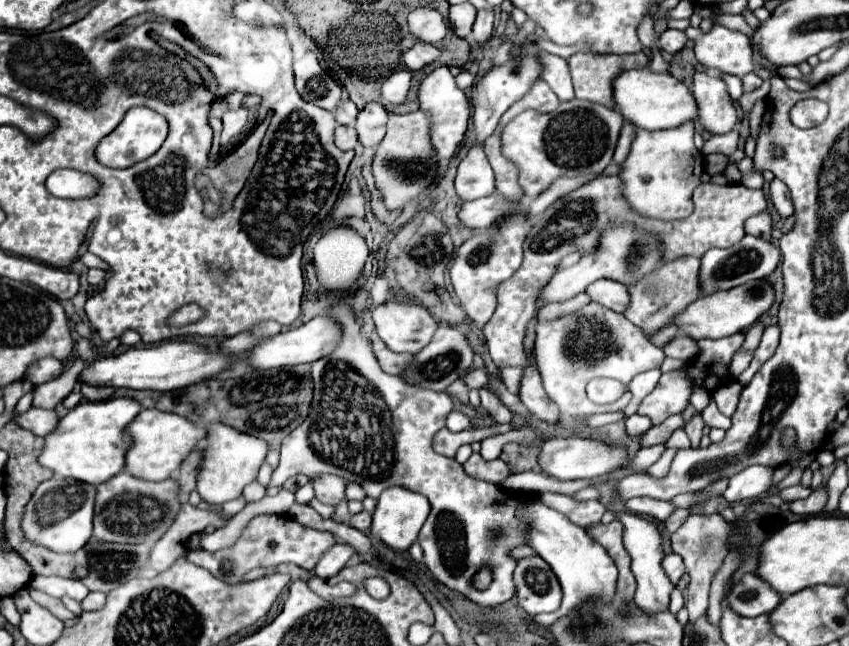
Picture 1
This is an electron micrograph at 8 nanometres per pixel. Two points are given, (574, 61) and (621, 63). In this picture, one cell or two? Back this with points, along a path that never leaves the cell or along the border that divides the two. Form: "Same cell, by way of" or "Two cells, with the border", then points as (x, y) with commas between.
Same cell, by way of (598, 62)

